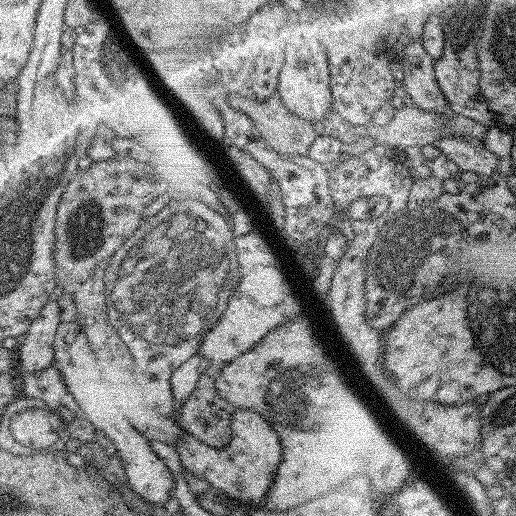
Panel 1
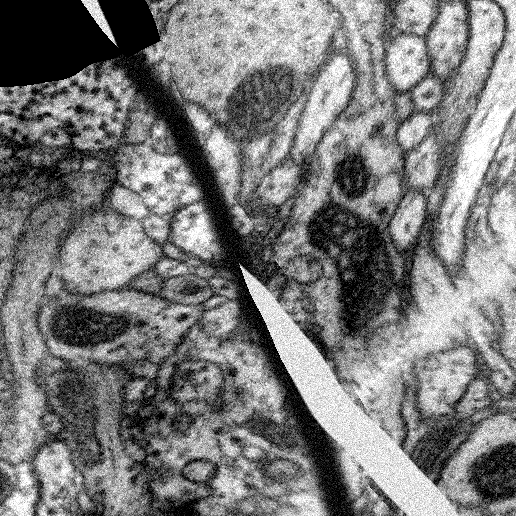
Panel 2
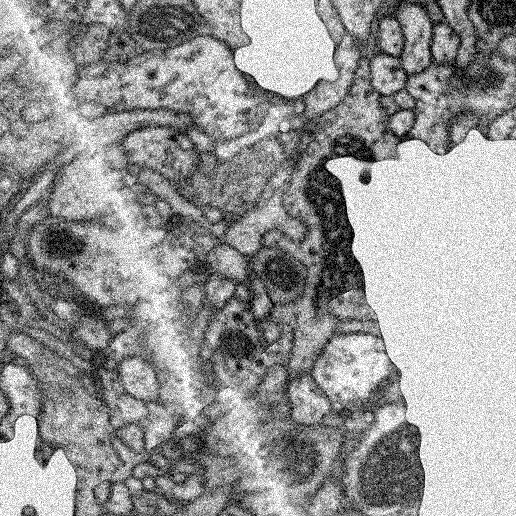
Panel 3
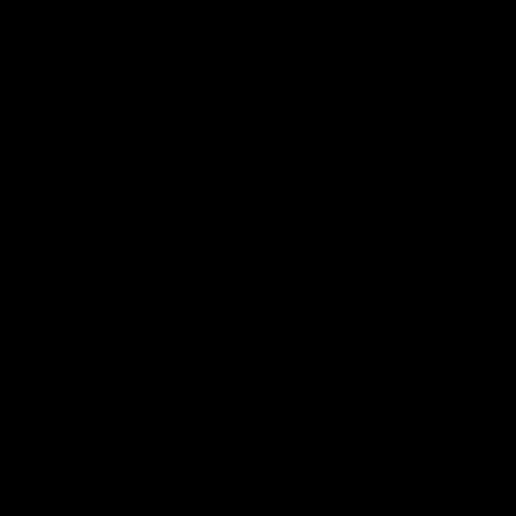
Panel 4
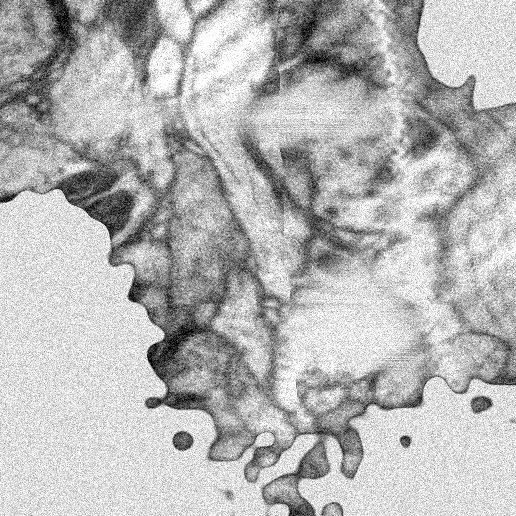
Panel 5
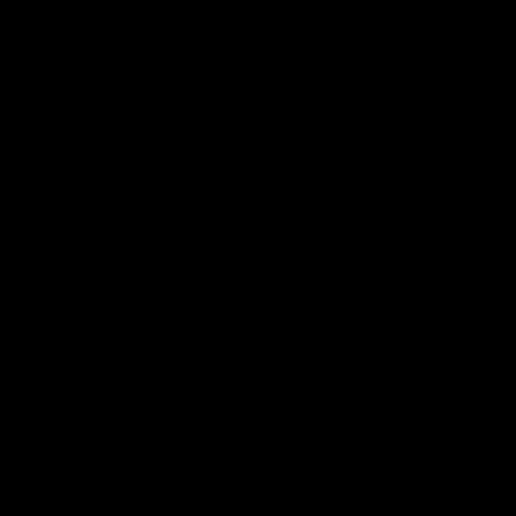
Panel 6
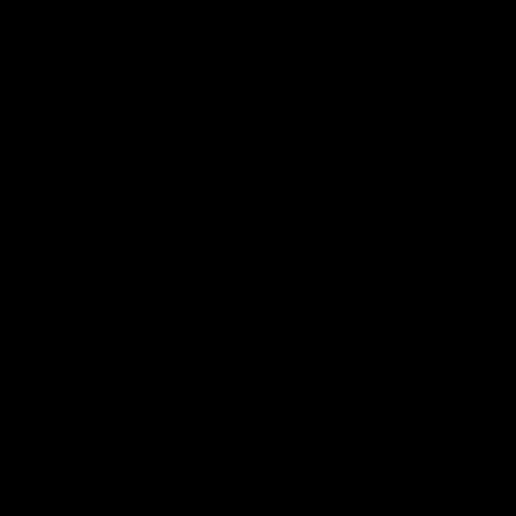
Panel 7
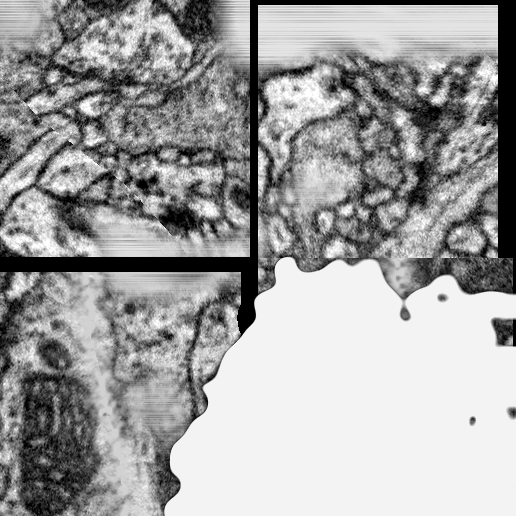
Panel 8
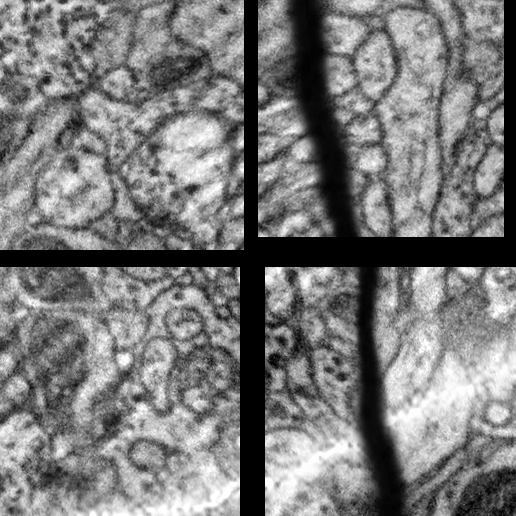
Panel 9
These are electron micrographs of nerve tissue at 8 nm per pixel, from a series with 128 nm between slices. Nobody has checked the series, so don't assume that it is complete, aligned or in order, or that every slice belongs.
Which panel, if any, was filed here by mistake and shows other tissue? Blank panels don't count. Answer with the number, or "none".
5

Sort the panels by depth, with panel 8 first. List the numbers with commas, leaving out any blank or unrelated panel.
8, 3, 2, 9, 1

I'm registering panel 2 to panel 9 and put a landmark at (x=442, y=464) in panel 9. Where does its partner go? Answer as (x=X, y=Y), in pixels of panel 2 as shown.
(x=445, y=434)

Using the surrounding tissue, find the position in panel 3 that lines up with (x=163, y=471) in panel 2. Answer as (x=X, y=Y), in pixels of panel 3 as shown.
(x=123, y=432)

